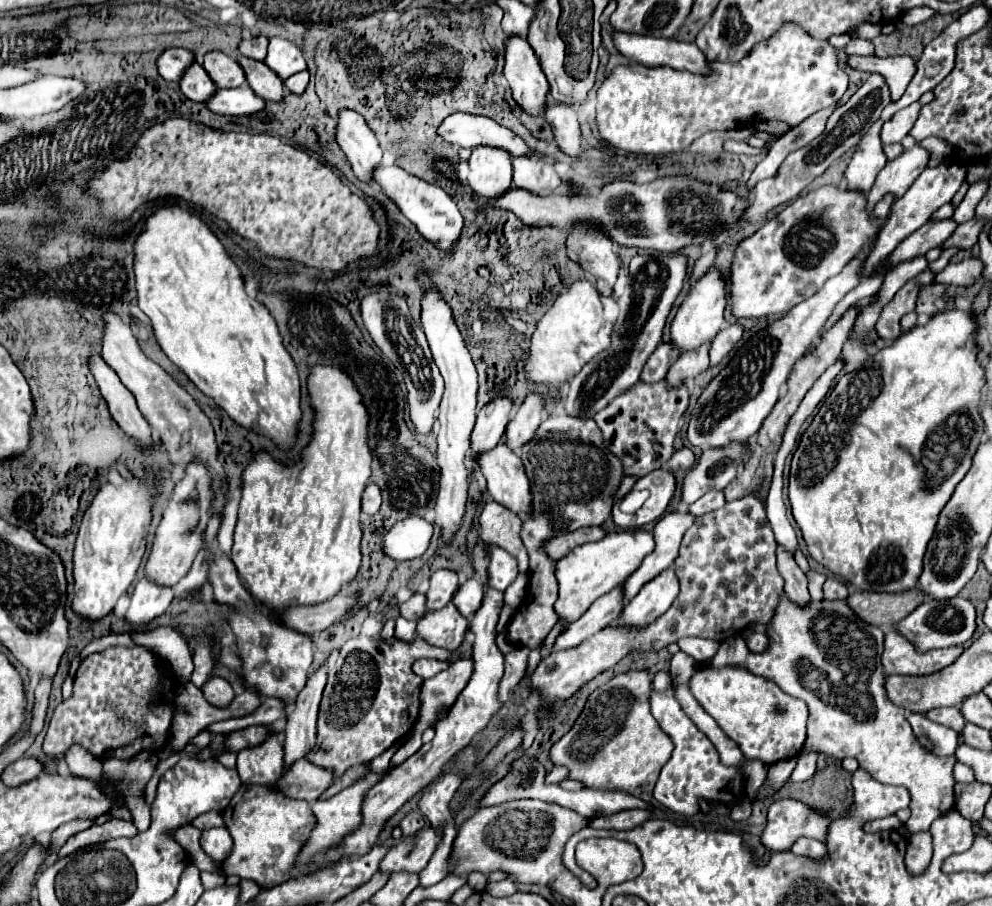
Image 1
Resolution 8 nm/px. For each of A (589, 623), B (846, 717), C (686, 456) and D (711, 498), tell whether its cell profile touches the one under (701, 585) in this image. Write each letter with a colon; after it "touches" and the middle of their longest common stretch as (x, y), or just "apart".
A: touches (584, 641)
B: touches (774, 609)
C: apart
D: touches (711, 510)

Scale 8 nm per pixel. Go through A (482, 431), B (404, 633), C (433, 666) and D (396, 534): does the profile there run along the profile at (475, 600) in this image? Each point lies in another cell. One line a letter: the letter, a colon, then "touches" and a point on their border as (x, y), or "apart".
A: apart
B: apart
C: apart
D: apart

